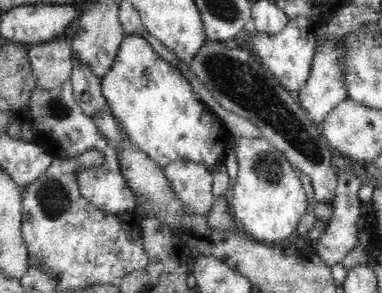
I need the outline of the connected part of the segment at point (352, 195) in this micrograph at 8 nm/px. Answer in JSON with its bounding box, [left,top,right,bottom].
[313,168,363,266]

